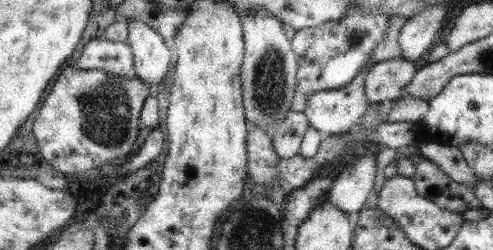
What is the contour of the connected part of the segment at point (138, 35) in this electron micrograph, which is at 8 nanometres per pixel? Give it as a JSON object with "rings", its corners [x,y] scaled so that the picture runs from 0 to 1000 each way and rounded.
{"rings":[[[282,80],[260,84],[256,168],[268,188],[276,312],[298,332],[310,368],[347,260],[345,188],[335,180],[327,132]]]}

